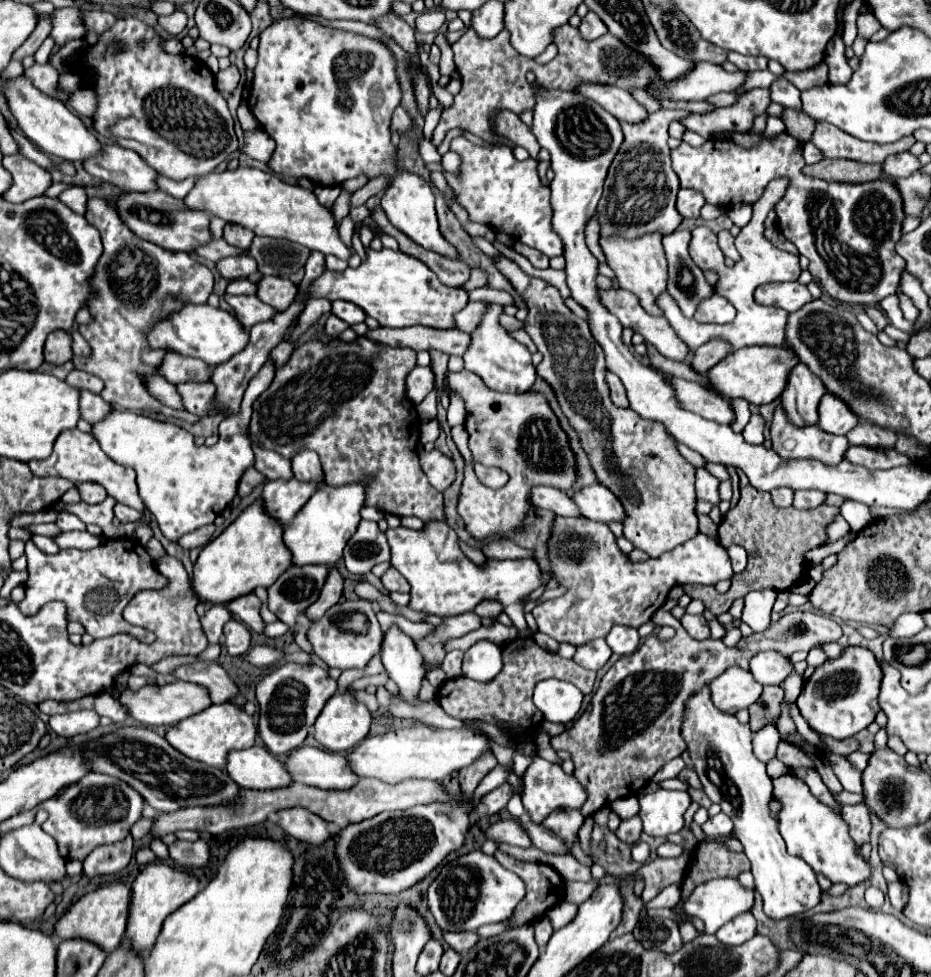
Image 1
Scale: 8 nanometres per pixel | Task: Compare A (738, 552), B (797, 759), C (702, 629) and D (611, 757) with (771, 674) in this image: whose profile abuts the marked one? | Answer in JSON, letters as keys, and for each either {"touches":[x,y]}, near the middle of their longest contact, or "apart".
{"A":"apart","B":"apart","C":"apart","D":{"touches":[764,651]}}

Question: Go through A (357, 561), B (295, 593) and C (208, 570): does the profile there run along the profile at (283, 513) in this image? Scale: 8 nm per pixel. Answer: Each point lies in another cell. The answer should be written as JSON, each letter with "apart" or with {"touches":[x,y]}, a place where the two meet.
{"A":"apart","B":"apart","C":{"touches":[268,515]}}

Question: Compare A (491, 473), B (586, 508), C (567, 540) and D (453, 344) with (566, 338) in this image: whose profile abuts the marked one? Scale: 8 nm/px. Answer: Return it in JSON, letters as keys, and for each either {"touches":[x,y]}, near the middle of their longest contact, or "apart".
{"A":"apart","B":{"touches":[616,498]},"C":{"touches":[675,548]},"D":"apart"}

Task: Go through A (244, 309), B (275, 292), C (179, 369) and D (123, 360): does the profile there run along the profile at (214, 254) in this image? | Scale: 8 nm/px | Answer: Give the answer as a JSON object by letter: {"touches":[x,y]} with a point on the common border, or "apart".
{"A":"apart","B":"apart","C":"apart","D":{"touches":[199,258]}}

